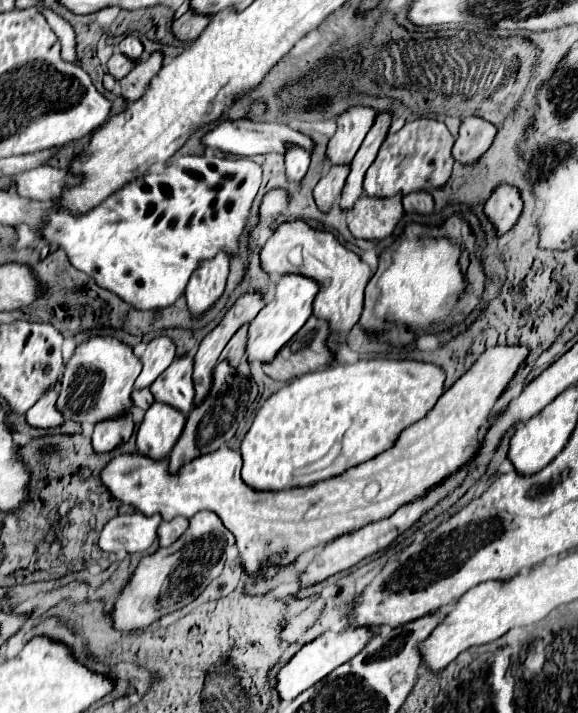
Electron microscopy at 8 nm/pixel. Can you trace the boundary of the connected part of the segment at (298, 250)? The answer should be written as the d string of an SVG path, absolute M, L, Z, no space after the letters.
M304 220L284 222L280 224L274 234L268 238L268 242L260 250L262 270L268 274L286 274L286 272L298 272L306 274L320 284L320 292L314 300L314 316L320 316L330 326L330 340L326 340L326 346L332 348L336 354L340 346L346 344L348 332L354 328L362 314L364 304L364 288L370 280L370 266L362 262L352 250L348 250L332 232L316 230L308 226Z

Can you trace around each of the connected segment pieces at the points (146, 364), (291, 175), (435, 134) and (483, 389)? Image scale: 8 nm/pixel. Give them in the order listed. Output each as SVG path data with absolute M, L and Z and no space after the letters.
M158 336L158 338L150 340L140 362L142 362L142 374L138 376L134 388L150 386L170 366L170 362L172 362L170 360L170 338Z
M286 142L286 176L290 182L300 182L310 166L312 152L306 152L306 148Z
M416 118L410 122L410 134L392 134L386 138L378 152L378 158L368 168L364 178L364 192L372 196L394 196L398 192L408 194L418 188L444 186L452 172L452 146L454 138L446 124L436 118Z
M518 346L488 348L476 364L440 396L436 406L422 420L402 430L392 448L334 478L310 486L294 486L276 492L254 490L240 476L240 452L230 448L224 448L224 452L218 448L216 452L198 456L186 462L176 474L168 470L168 458L152 460L138 452L120 454L102 468L100 480L110 490L112 498L132 504L148 516L158 512L164 520L172 520L174 516L190 518L200 510L216 512L234 534L244 568L252 576L260 576L268 566L294 562L308 548L394 514L402 504L424 496L426 490L472 460L482 442L478 430L488 422L494 402L512 380L526 354L528 350Z

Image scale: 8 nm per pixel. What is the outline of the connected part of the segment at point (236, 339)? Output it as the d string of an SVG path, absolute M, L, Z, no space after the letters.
M244 324L228 342L228 346L224 348L220 360L234 360L234 364L238 364L238 360L246 354L246 344L248 344L248 324Z

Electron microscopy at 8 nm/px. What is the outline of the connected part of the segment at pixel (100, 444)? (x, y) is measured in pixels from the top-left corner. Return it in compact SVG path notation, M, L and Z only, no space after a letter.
M124 412L116 418L108 418L102 420L94 426L92 432L92 446L94 450L100 452L108 452L112 448L116 448L118 444L128 442L128 438L132 436L134 430L134 422L132 422L132 412Z

